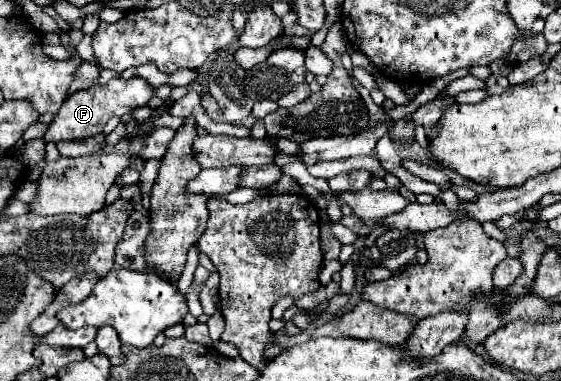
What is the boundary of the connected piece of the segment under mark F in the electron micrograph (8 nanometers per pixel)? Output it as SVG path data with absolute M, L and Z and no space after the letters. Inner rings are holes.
M133 77L129 81L125 79L111 79L105 85L93 85L89 89L77 91L73 95L69 95L63 103L63 107L55 113L55 117L51 119L47 131L45 131L45 141L77 141L77 139L85 139L91 135L97 135L103 131L105 123L111 117L123 117L127 113L131 113L133 109L147 105L147 101L153 97L153 87L143 79L143 77Z

